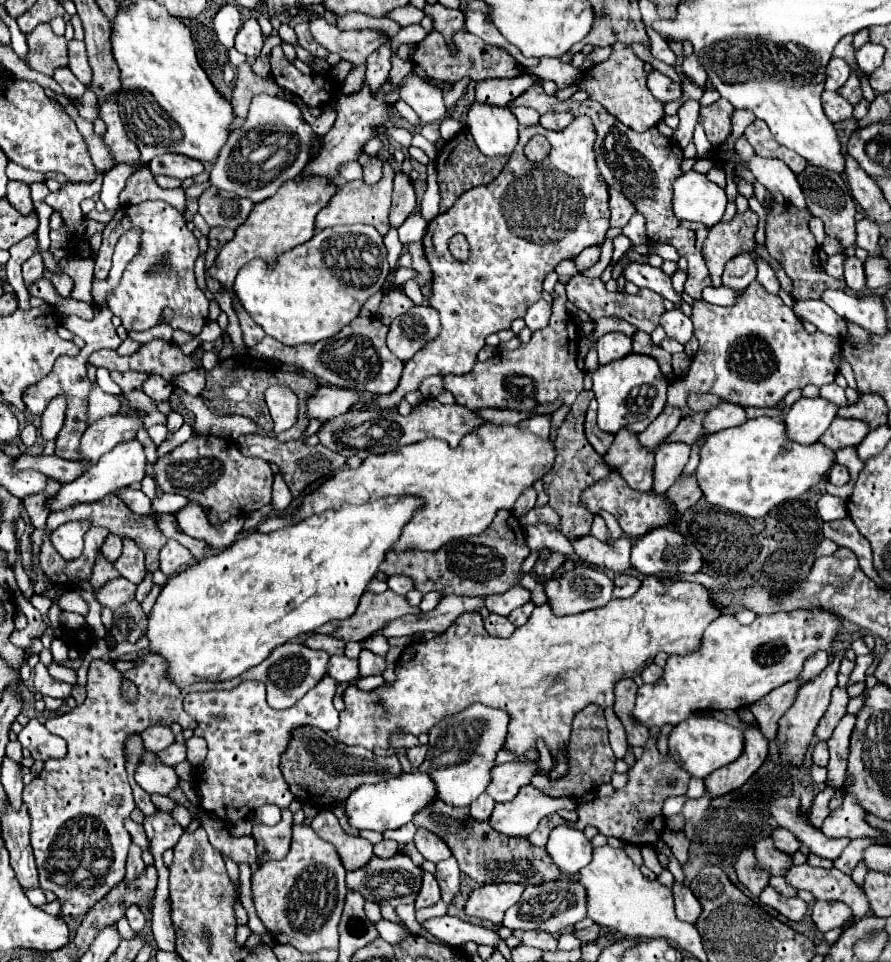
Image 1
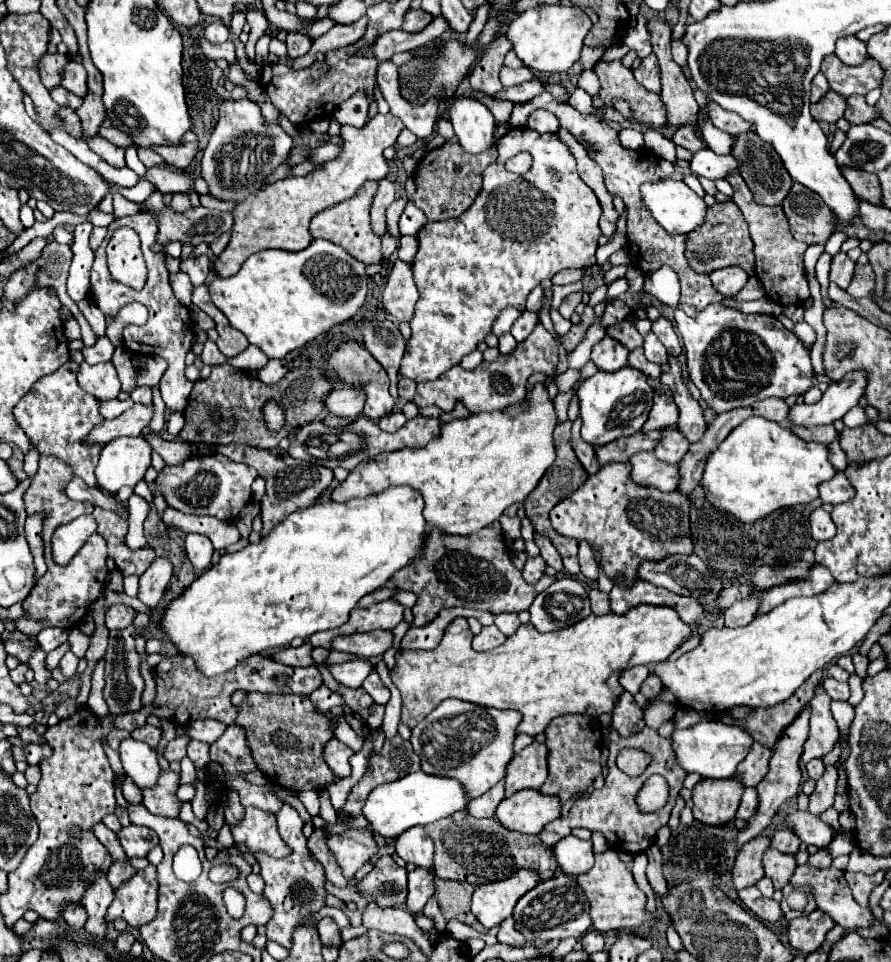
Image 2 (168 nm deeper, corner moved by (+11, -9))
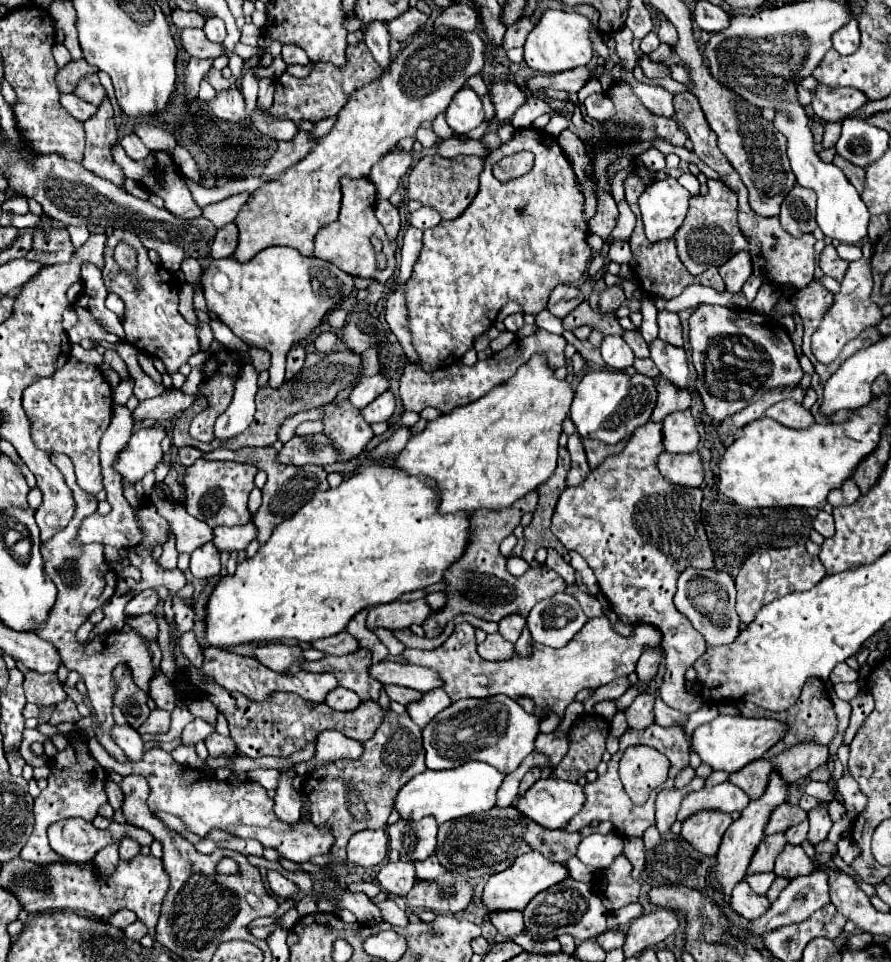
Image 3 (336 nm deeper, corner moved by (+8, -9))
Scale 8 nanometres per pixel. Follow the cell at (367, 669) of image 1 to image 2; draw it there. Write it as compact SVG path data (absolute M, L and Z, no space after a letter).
M371 673L365 681L363 681L363 689L373 697L375 703L379 705L385 705L389 701L389 689L381 683L379 675L377 673Z

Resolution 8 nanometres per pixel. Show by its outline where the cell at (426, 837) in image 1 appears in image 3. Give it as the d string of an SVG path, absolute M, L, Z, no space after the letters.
M432 817L420 821L396 821L388 827L390 847L406 855L410 861L424 861L436 849L436 831L438 825Z

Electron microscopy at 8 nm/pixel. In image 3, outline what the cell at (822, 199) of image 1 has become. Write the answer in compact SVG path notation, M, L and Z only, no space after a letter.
M796 185L782 203L782 227L792 237L802 237L806 233L812 233L816 225L816 195Z

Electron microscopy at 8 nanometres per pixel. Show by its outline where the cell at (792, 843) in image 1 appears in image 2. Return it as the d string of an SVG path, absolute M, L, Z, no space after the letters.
M777 829L771 837L771 847L779 849L781 853L795 855L799 851L799 845L801 845L801 839L791 829Z

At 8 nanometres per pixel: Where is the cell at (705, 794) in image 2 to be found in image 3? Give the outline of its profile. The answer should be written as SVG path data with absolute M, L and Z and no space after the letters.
M700 811L688 817L682 825L682 837L690 841L700 853L704 855L714 855L720 847L722 835L730 827L732 817L730 813L720 813L720 811Z

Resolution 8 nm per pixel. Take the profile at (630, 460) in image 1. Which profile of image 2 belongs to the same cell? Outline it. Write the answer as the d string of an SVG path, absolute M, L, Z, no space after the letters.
M653 451L637 453L629 459L633 465L631 477L635 483L657 487L661 491L675 491L679 487L679 465L669 465L663 461L657 461Z

